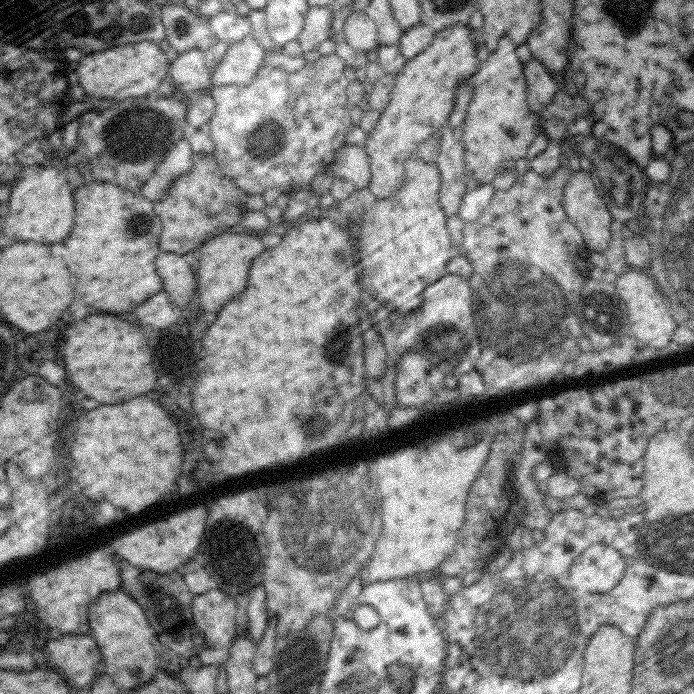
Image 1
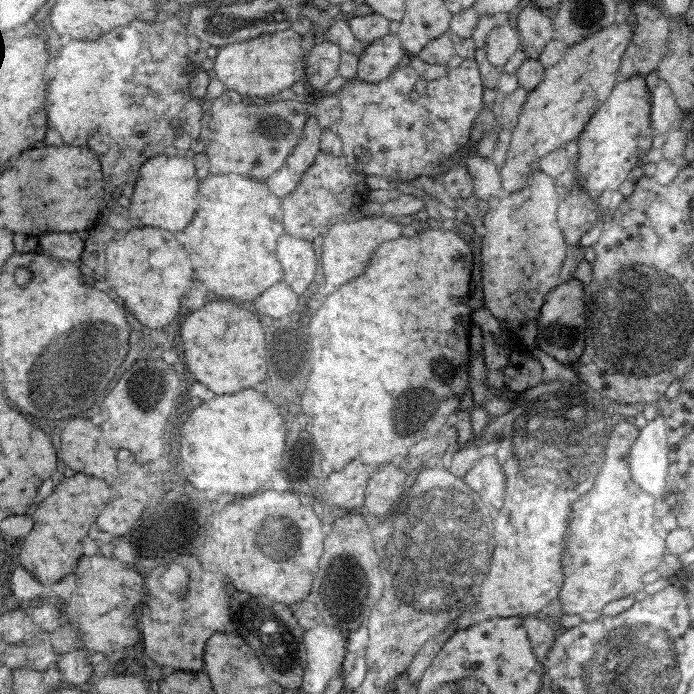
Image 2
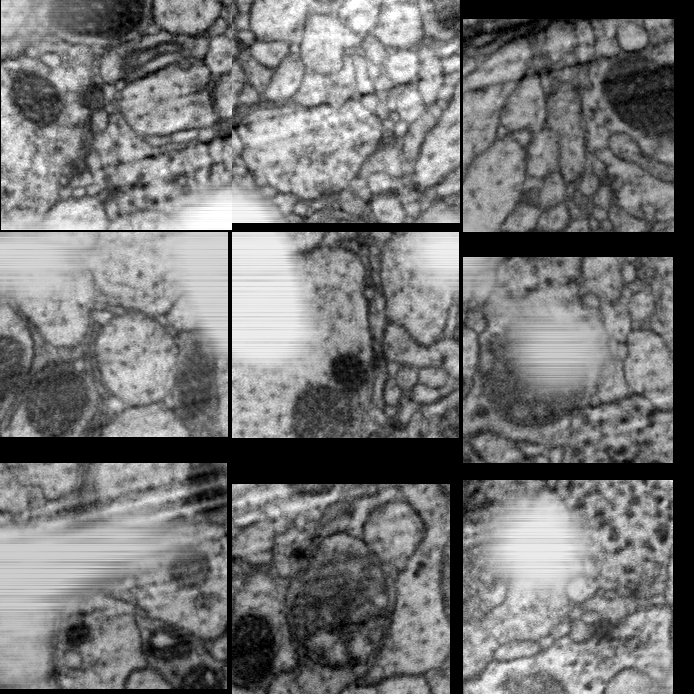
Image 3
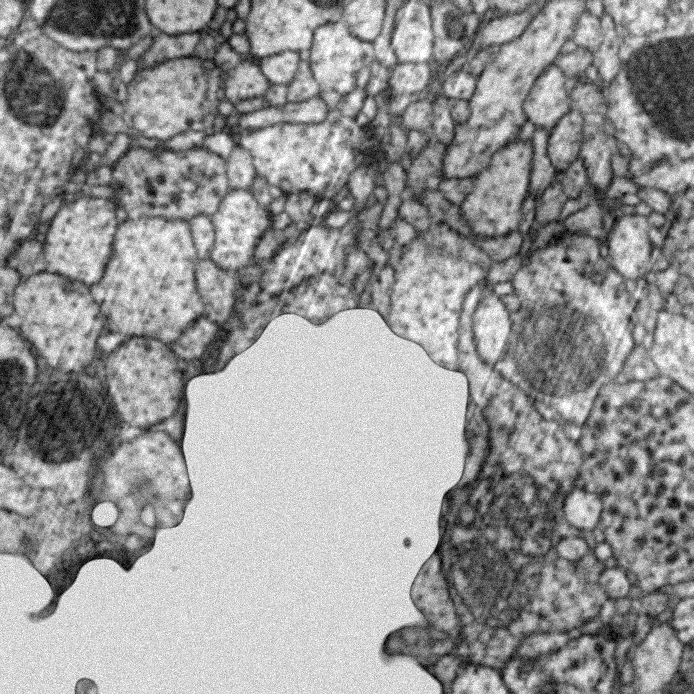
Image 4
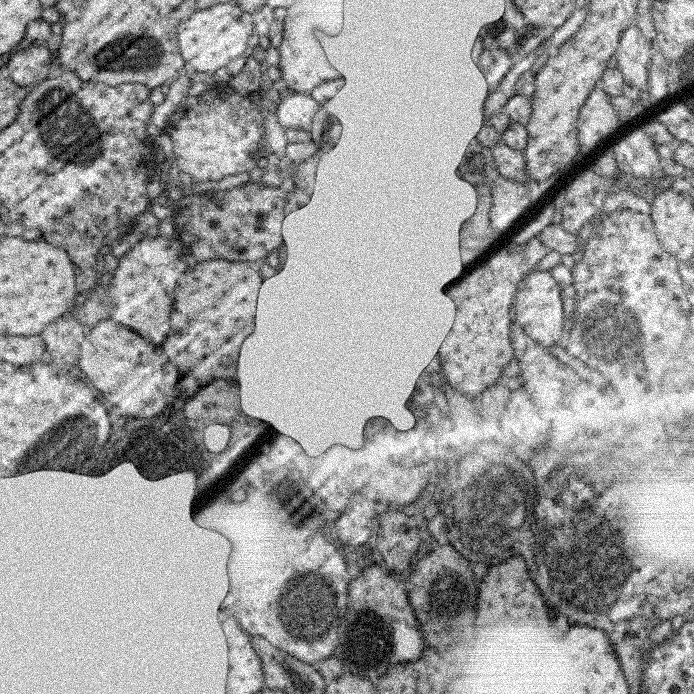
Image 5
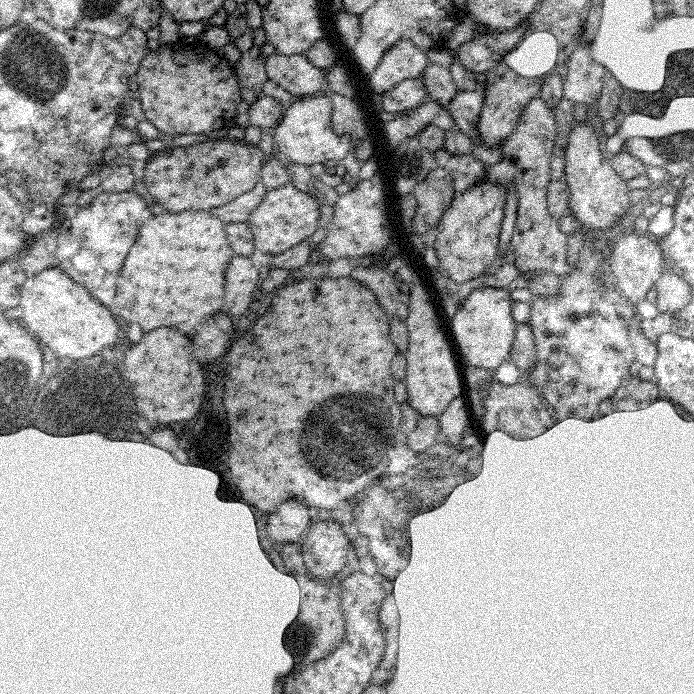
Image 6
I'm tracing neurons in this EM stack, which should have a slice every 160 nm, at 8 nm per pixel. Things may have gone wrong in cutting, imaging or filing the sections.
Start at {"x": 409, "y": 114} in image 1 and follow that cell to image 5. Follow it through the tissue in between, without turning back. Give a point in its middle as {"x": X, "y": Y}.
{"x": 564, "y": 83}

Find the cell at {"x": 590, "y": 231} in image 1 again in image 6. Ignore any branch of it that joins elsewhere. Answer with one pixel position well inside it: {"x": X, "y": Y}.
{"x": 637, "y": 262}

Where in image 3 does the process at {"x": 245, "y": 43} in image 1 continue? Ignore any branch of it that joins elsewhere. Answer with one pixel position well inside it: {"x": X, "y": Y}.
{"x": 287, "y": 78}

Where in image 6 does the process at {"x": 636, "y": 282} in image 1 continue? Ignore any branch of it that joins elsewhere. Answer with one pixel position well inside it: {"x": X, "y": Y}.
{"x": 693, "y": 373}

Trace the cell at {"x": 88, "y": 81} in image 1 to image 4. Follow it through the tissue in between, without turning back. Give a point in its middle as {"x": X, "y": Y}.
{"x": 181, "y": 95}

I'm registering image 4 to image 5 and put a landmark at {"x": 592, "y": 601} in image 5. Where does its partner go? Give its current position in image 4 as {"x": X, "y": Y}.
{"x": 499, "y": 618}

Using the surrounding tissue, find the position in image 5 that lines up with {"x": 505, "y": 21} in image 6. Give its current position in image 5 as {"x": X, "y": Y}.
{"x": 555, "y": 24}

